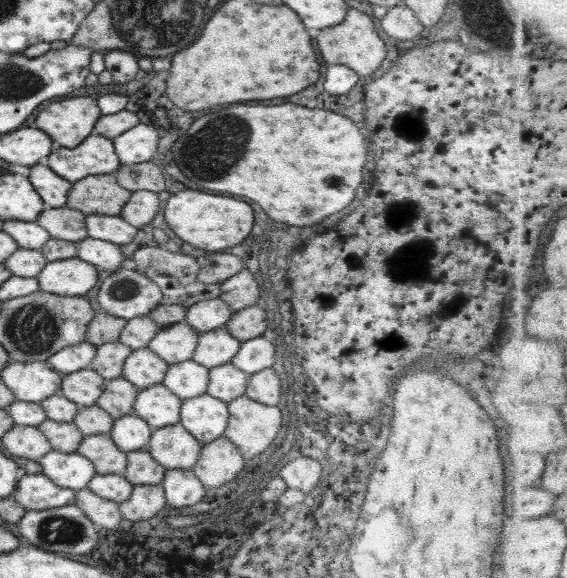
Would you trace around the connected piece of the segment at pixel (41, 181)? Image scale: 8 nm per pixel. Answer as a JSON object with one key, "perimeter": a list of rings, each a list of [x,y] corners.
{"perimeter":[[[35,164],[30,167],[27,179],[32,182],[34,190],[40,195],[47,208],[62,208],[66,204],[68,191],[72,188],[70,182],[54,174],[48,166]]]}

